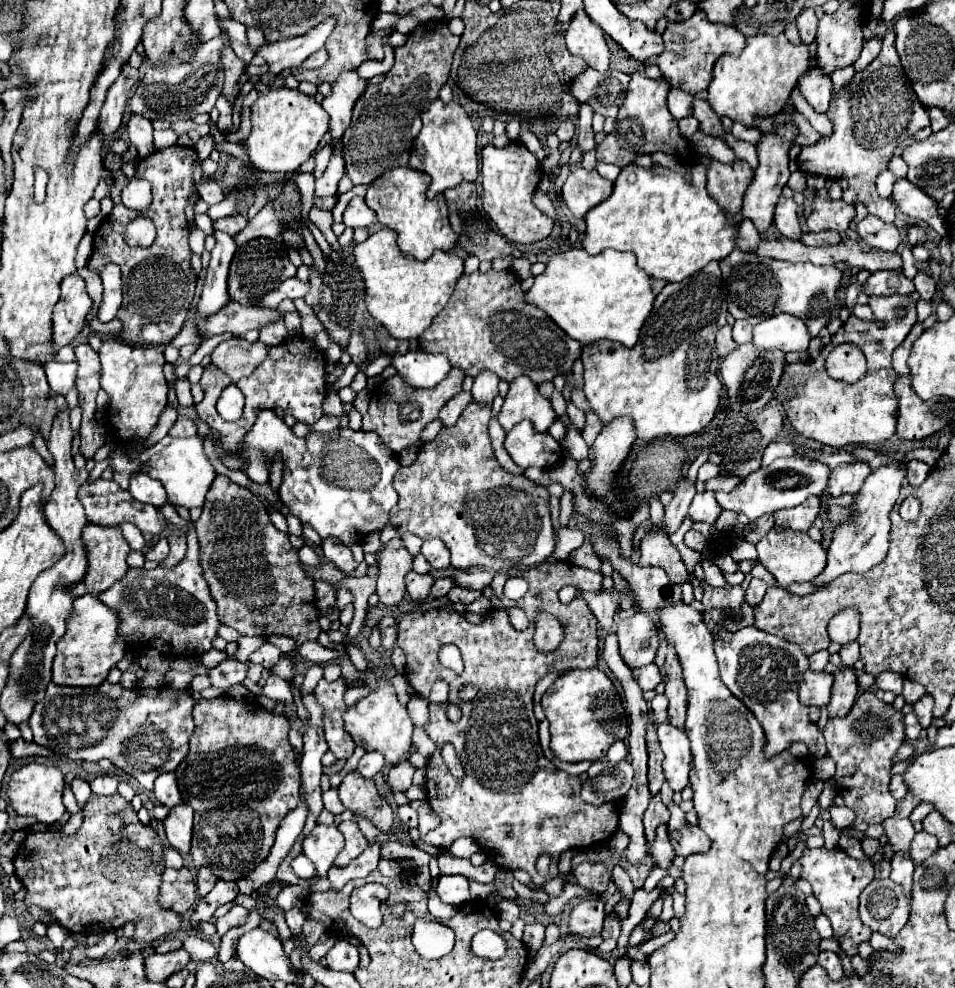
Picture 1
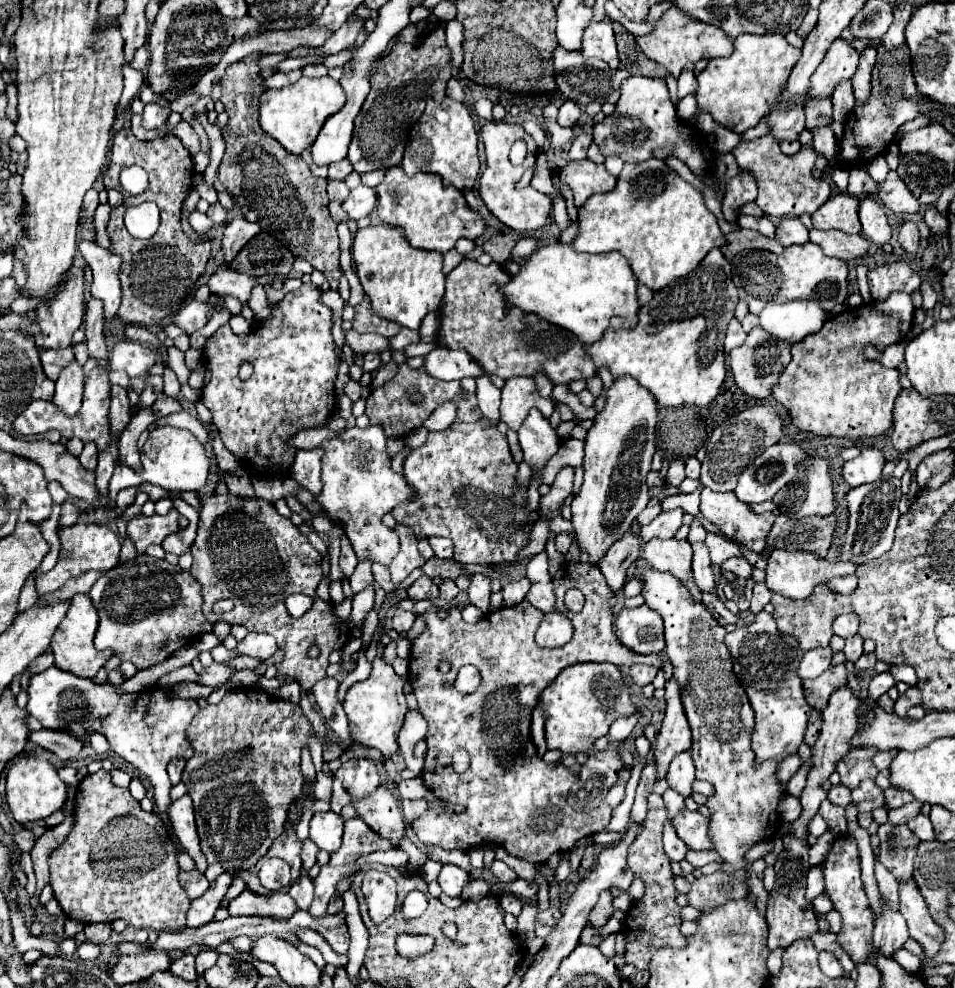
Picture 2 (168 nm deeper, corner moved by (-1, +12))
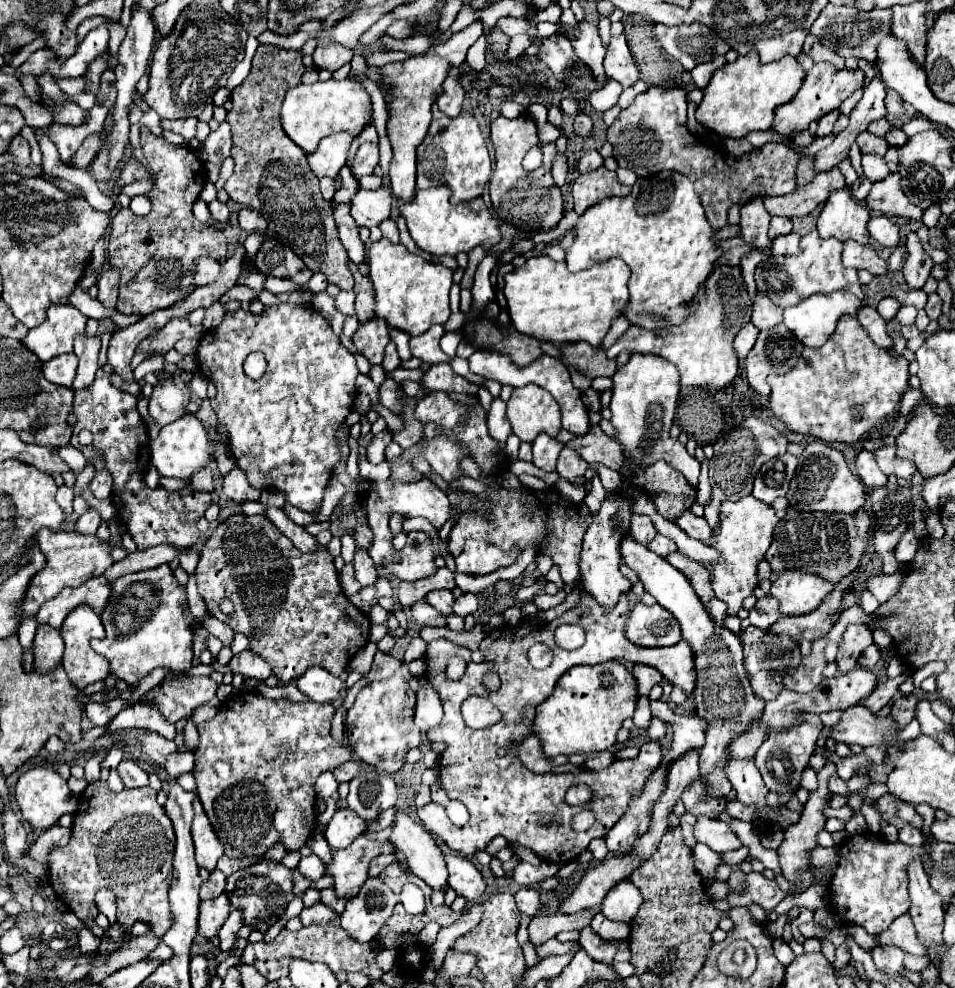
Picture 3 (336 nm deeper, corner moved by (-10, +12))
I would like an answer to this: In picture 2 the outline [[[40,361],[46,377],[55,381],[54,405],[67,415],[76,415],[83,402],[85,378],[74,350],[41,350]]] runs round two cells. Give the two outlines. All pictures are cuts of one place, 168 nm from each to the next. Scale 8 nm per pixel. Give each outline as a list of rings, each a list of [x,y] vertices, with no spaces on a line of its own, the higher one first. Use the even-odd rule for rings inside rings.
[[[71,347],[59,350],[41,350],[41,367],[48,379],[55,381],[59,379],[61,371],[65,366],[75,359],[74,350]]]
[[[76,358],[65,366],[55,382],[53,403],[67,415],[74,416],[80,411],[85,390],[84,372]]]

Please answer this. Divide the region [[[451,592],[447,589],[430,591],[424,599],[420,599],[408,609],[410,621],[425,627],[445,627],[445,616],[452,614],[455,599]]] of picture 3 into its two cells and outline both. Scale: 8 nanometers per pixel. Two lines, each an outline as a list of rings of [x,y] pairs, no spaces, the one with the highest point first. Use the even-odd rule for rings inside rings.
[[[447,589],[433,590],[425,595],[424,601],[427,601],[434,609],[437,609],[442,615],[446,616],[452,614],[452,605],[455,597],[451,592],[451,590]]]
[[[420,599],[408,609],[408,616],[410,621],[419,625],[425,625],[425,627],[446,626],[445,616],[429,605],[427,601],[424,601],[424,599]]]

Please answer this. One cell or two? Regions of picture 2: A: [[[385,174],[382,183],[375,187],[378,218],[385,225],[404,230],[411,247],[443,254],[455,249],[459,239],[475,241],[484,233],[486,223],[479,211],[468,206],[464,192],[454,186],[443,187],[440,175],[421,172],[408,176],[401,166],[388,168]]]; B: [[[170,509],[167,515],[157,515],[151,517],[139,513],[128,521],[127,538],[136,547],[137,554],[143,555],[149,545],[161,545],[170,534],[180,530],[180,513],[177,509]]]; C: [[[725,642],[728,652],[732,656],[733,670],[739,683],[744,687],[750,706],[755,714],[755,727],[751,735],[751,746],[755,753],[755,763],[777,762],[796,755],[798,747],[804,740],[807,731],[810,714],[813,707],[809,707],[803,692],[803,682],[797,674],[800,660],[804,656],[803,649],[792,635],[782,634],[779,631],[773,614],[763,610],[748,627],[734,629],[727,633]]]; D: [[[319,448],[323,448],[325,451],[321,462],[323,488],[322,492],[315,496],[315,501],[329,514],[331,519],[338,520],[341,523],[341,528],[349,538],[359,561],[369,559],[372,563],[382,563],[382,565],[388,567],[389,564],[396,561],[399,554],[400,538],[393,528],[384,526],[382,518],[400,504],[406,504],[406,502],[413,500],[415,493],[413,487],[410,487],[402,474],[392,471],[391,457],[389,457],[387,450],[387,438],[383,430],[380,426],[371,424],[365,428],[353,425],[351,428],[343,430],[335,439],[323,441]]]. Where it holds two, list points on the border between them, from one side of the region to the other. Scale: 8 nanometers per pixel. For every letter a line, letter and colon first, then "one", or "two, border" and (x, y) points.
A: one
B: one
C: one
D: one

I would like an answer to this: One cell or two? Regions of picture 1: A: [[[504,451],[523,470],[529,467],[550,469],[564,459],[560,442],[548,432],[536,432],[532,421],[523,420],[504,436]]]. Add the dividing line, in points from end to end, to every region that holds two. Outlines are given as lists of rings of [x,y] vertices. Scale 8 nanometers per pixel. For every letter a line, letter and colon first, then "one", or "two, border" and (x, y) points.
A: one

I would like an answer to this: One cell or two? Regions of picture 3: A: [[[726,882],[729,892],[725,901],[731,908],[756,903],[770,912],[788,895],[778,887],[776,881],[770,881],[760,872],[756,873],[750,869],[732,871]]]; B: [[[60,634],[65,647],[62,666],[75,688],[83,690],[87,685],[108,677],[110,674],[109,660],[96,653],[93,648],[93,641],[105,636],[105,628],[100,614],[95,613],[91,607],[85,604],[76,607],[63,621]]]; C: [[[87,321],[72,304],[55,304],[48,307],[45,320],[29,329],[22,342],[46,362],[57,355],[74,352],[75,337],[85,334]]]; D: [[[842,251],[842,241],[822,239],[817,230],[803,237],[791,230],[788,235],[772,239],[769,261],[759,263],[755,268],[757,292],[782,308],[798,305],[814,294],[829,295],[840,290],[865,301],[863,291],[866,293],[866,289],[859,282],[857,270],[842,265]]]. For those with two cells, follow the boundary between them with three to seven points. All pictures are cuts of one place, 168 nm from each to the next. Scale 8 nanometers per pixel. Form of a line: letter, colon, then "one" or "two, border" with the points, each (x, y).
A: one
B: one
C: one
D: two, border (802, 237), (799, 242), (799, 251), (796, 254), (770, 254)

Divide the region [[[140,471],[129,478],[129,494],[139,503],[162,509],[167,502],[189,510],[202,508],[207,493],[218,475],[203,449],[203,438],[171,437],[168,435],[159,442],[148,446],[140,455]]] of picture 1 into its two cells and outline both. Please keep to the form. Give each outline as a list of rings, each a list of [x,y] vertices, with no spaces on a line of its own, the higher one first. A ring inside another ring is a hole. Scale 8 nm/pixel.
[[[167,434],[159,442],[148,446],[148,449],[141,453],[140,461],[140,470],[163,484],[167,500],[175,508],[202,508],[213,480],[218,475],[205,454],[203,438],[198,435],[171,437]]]
[[[141,470],[130,476],[128,491],[133,499],[139,503],[148,504],[148,506],[162,509],[168,502],[163,484],[147,476]]]

